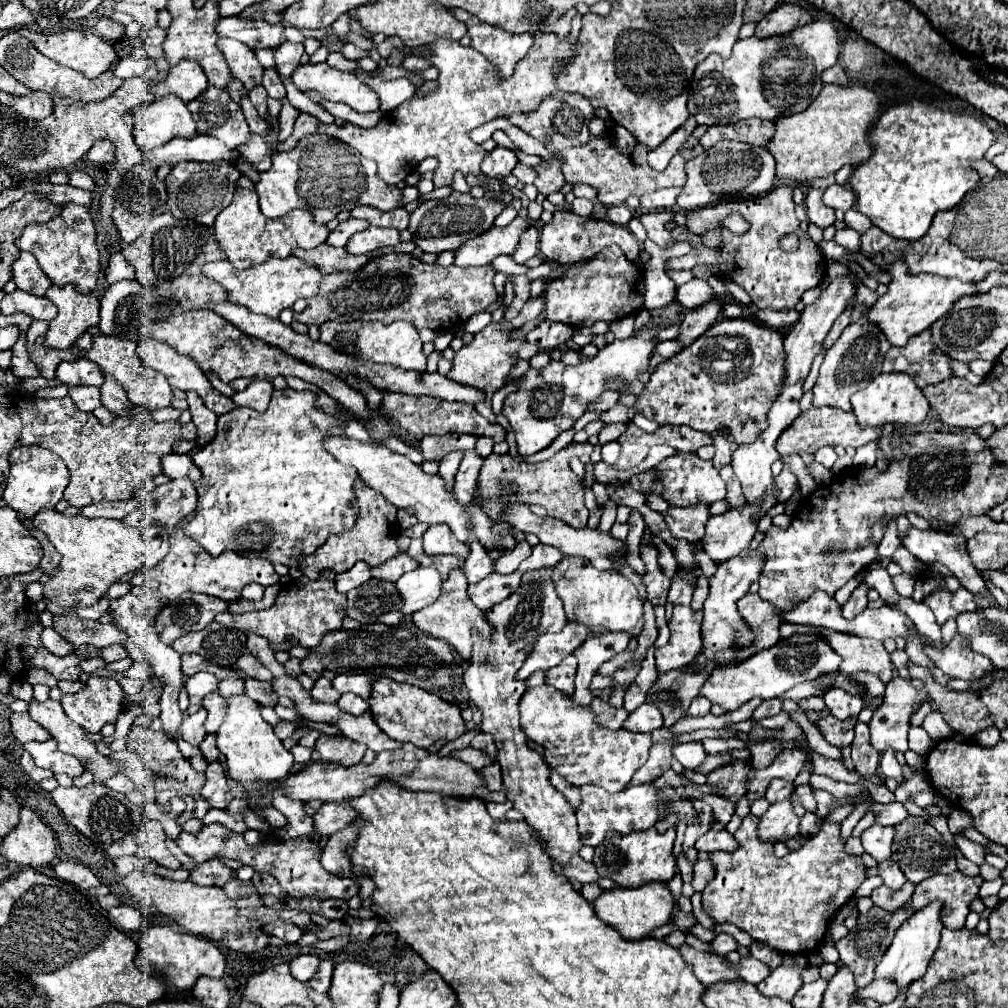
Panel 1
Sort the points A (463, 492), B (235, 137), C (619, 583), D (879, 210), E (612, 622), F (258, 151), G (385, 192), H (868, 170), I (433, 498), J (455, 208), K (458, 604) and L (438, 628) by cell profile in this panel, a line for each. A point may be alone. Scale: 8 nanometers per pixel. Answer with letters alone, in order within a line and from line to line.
A
B
C E
D H
F
G
I
J
K L

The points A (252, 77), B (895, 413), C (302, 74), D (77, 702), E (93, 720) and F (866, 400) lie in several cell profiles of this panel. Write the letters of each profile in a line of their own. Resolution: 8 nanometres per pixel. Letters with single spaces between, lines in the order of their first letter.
A
B F
C
D E

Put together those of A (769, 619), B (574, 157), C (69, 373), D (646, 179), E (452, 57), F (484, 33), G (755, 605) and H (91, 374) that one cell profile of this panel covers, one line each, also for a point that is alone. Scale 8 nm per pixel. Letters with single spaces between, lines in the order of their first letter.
A G
B D
C H
E
F

